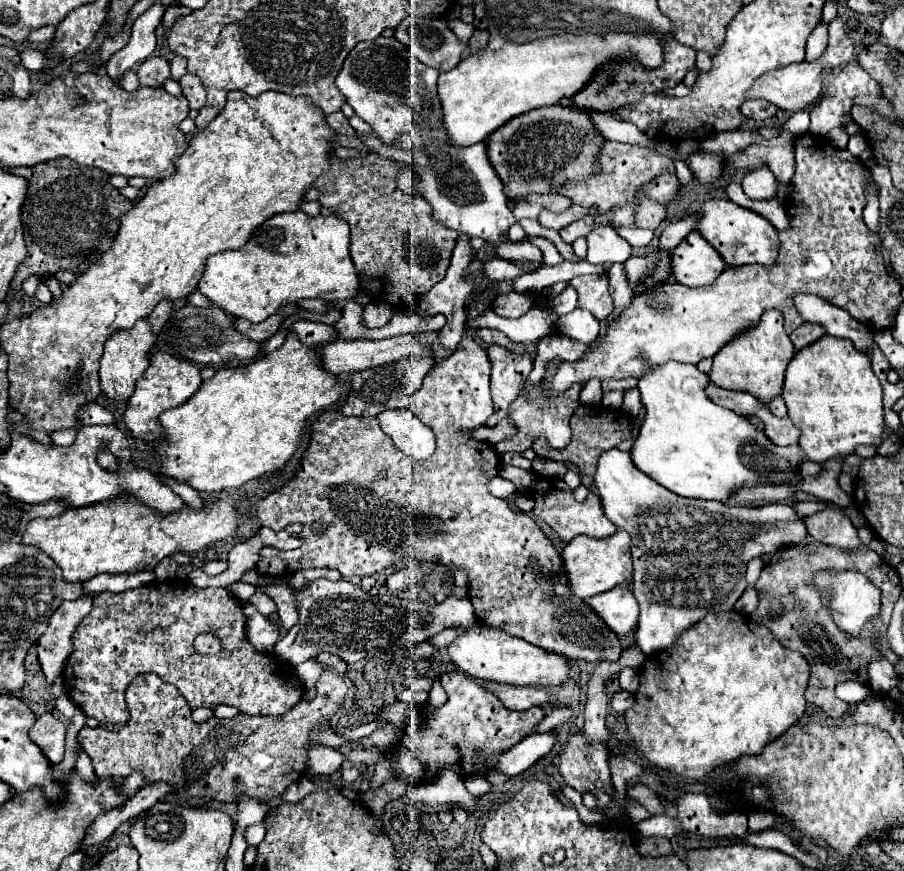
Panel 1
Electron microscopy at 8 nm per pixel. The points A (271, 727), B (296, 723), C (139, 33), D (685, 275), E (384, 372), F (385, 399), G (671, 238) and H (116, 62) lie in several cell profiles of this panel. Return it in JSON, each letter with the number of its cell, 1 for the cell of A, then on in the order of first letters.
{"A":1,"B":1,"C":2,"D":3,"E":4,"F":4,"G":5,"H":2}

